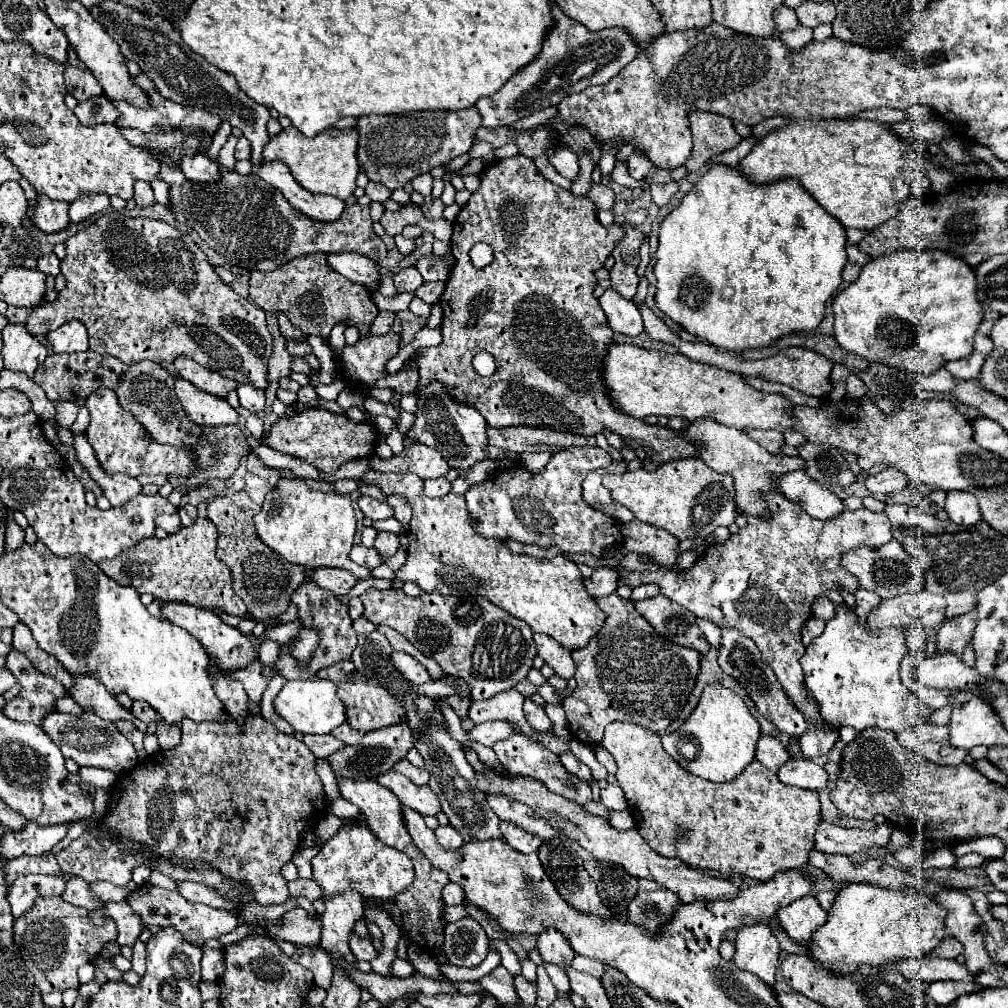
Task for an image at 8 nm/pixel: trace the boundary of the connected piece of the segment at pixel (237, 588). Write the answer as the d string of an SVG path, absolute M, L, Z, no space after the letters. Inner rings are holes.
M237 491L231 495L213 497L207 505L207 517L217 527L217 559L231 569L233 591L243 599L249 615L257 619L269 619L277 617L289 607L291 593L299 587L299 581L307 577L305 569L299 569L299 565L287 565L279 553L267 549L267 545L255 537L253 515L259 513L259 509L261 507L251 501L245 491Z

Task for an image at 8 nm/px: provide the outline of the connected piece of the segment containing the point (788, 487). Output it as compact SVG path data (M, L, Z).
M803 471L785 473L783 481L777 481L777 491L815 519L833 519L845 511L843 501L833 491L809 479Z

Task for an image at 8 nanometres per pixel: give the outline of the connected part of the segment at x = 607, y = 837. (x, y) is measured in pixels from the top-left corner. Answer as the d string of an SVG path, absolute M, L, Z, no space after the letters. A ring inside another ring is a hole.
M487 767L483 775L477 773L477 785L483 789L483 793L509 795L509 797L515 797L515 799L531 805L535 811L539 811L541 817L547 817L547 821L551 821L551 825L555 825L555 829L563 829L563 833L567 833L567 837L575 839L597 861L617 863L629 875L633 875L637 879L651 879L651 881L659 883L663 889L667 889L671 893L677 893L681 903L731 899L731 897L735 897L739 893L739 887L733 885L729 879L715 877L715 875L709 875L709 873L701 873L701 871L689 867L687 863L683 863L679 859L667 859L667 857L655 853L651 847L647 847L647 843L637 833L637 829L617 831L617 829L613 829L609 825L607 819L595 817L595 815L583 811L579 805L571 805L569 801L563 801L563 797L553 795L541 781L535 781L535 779L529 779L529 777L509 777L509 779L503 779L503 777L495 775Z

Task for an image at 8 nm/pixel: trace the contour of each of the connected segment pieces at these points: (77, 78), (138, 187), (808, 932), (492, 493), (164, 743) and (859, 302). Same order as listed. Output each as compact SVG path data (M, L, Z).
M69 49L69 59L65 63L65 85L77 101L87 101L89 97L103 93L93 73L79 61L75 49Z
M137 181L137 183L135 183L135 203L137 203L137 207L141 207L141 209L155 205L153 189L151 189L151 185L147 185L145 181Z
M801 897L791 905L779 909L777 919L783 925L783 931L795 943L801 945L801 943L807 943L821 925L825 925L827 913L821 909L815 897Z
M573 447L553 453L549 465L539 473L531 473L523 467L497 471L493 477L473 485L465 493L471 525L487 539L513 539L519 543L539 545L543 549L557 547L569 553L591 551L595 557L601 557L609 547L621 545L623 537L615 519L605 517L583 503L581 481L589 471L603 469L607 465L611 465L611 457L601 447Z
M163 721L157 723L155 735L157 735L161 751L175 749L179 745L179 741L181 741L181 729L179 729L179 725L163 725Z
M901 249L871 259L859 277L831 303L835 313L835 341L841 349L861 355L869 363L883 363L919 375L935 373L947 361L965 359L973 351L973 335L983 321L981 303L975 297L975 273L959 257L939 251Z

